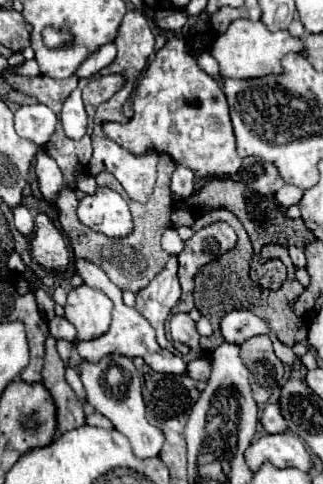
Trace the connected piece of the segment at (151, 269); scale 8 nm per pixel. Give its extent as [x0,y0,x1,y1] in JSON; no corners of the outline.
[56,155,176,293]

